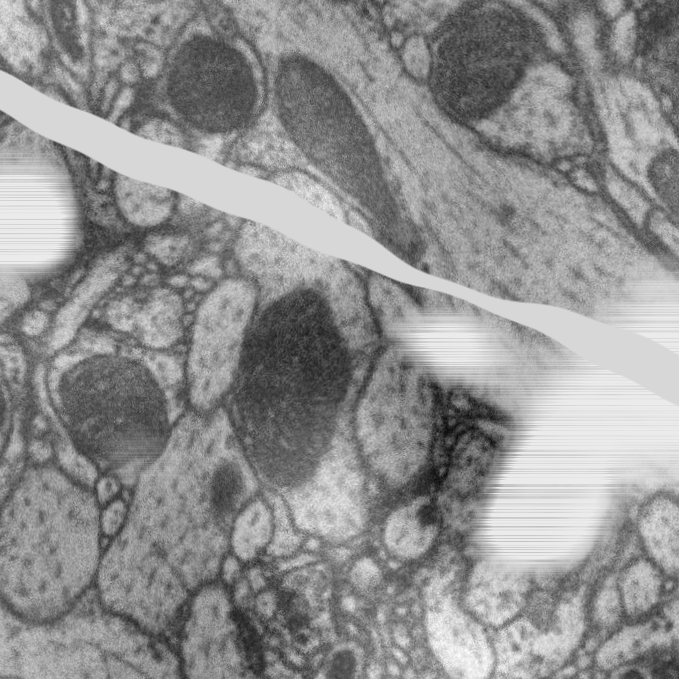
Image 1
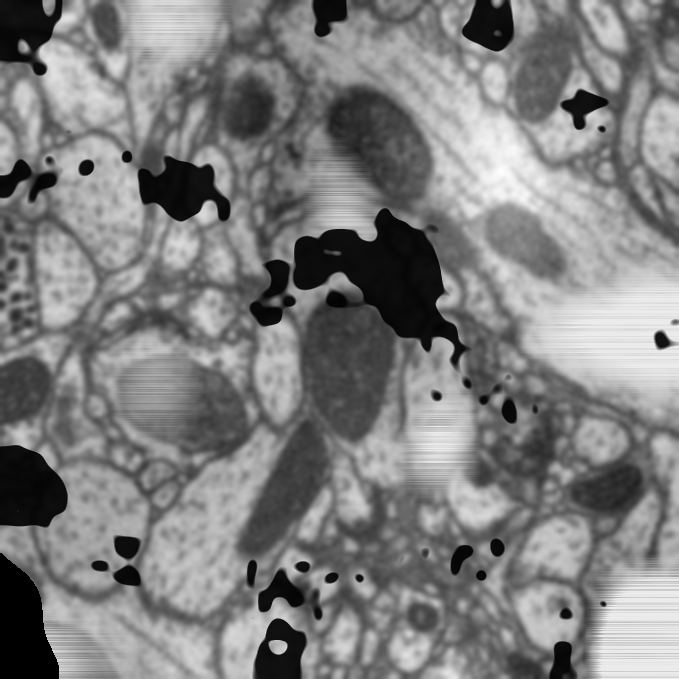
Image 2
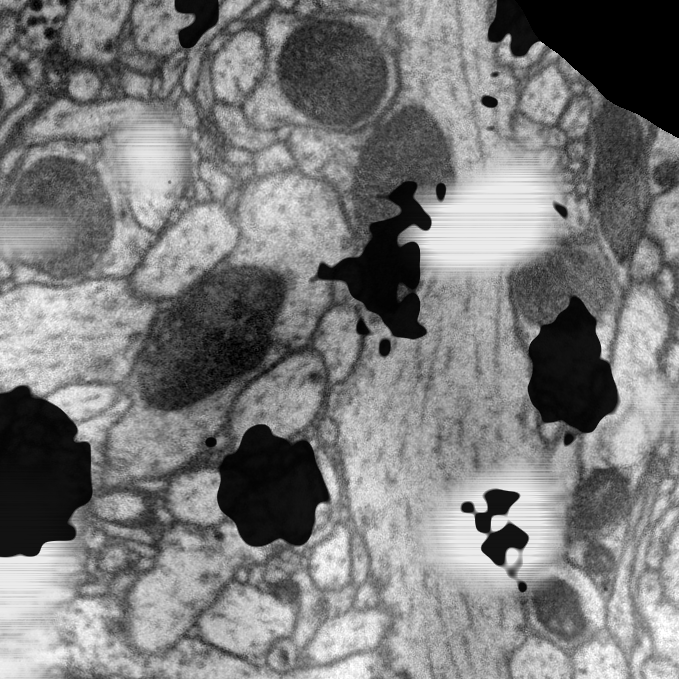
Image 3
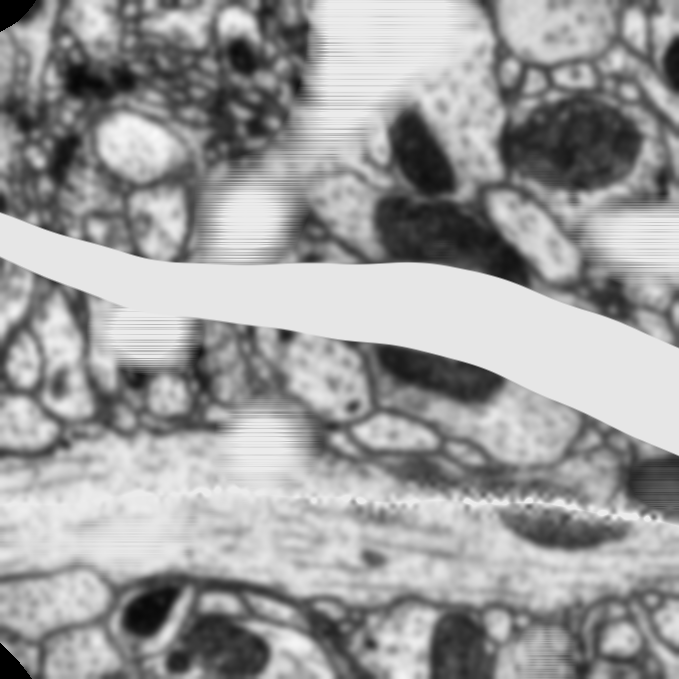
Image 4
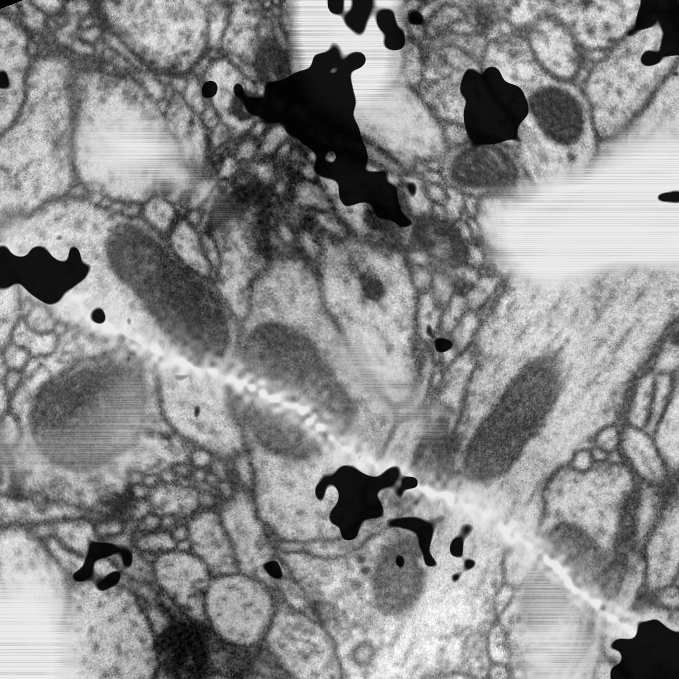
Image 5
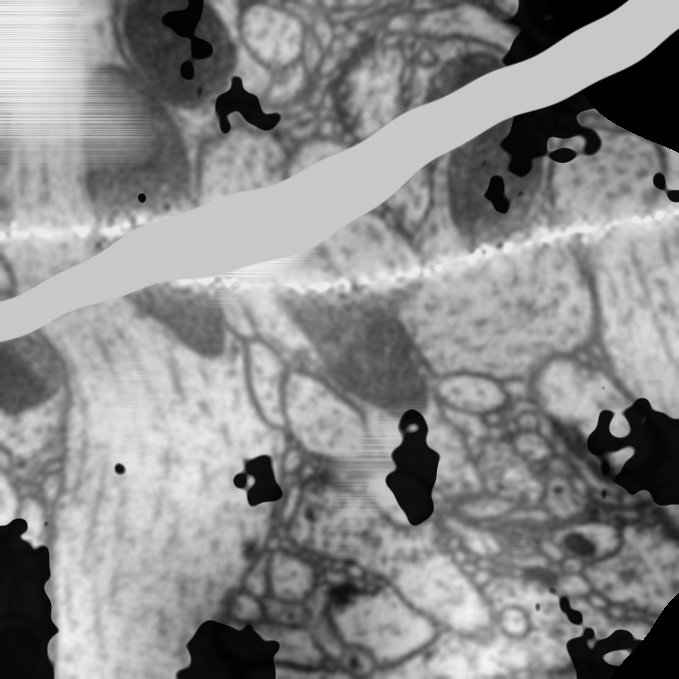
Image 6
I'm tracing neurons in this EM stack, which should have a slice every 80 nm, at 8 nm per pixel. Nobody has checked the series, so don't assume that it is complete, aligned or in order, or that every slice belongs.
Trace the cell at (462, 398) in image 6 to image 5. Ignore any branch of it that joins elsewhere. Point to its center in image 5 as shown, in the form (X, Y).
(184, 237)

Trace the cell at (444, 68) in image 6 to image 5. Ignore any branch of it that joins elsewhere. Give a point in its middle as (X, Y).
(86, 412)

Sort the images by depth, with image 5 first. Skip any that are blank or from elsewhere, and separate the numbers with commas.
5, 2, 4, 1, 3, 6

